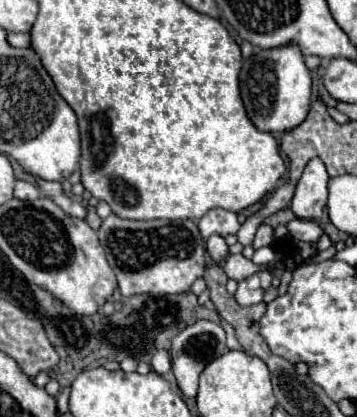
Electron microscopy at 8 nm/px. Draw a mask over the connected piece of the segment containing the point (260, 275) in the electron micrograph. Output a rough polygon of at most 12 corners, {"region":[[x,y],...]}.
{"region":[[269,271],[241,281],[235,293],[243,307],[261,303],[271,285]]}

